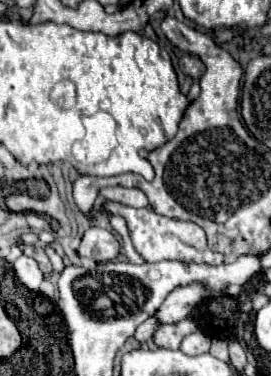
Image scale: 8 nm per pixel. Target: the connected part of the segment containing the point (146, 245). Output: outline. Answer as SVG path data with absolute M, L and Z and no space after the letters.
M109 202L105 208L111 214L121 214L127 220L131 242L133 242L135 250L139 252L139 256L145 262L159 262L159 260L209 262L209 264L221 264L223 262L223 256L219 252L209 250L205 232L193 222L181 222L181 220L165 218L165 216L159 216L157 212L153 212L151 208L139 208L137 210L137 208L129 208L129 206L117 204L117 202Z

